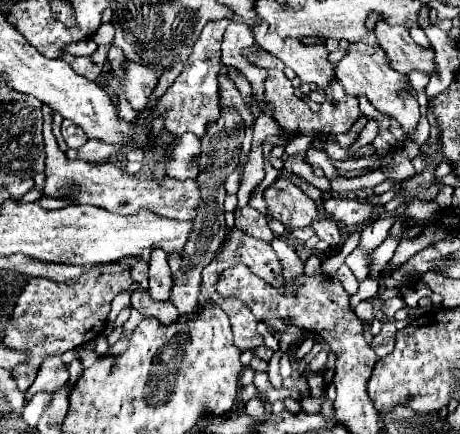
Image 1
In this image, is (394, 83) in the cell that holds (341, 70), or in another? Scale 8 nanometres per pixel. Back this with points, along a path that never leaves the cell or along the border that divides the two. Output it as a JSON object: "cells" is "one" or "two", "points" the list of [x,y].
{"cells":"one","points":[[380,90]]}

